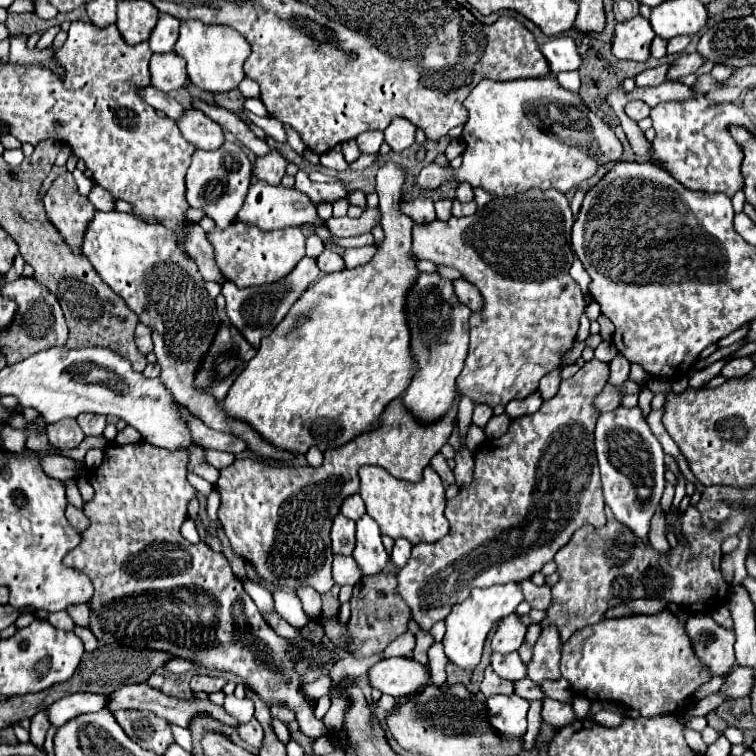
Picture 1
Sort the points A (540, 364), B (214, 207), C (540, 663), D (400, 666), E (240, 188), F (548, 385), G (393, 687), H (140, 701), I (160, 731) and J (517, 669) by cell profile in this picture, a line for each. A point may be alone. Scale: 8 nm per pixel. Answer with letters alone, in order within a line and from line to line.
A
B E
C
D G
F
H
I
J

